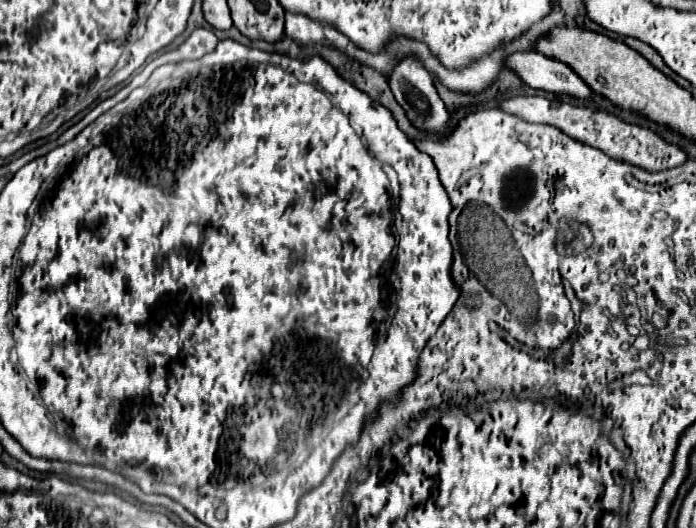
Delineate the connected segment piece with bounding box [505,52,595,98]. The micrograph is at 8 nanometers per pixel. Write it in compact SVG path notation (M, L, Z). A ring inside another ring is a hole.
M517 52L505 62L507 68L515 70L517 76L531 88L569 94L575 98L591 98L595 94L589 84L585 84L585 80L581 80L581 76L577 76L567 64L539 52Z

